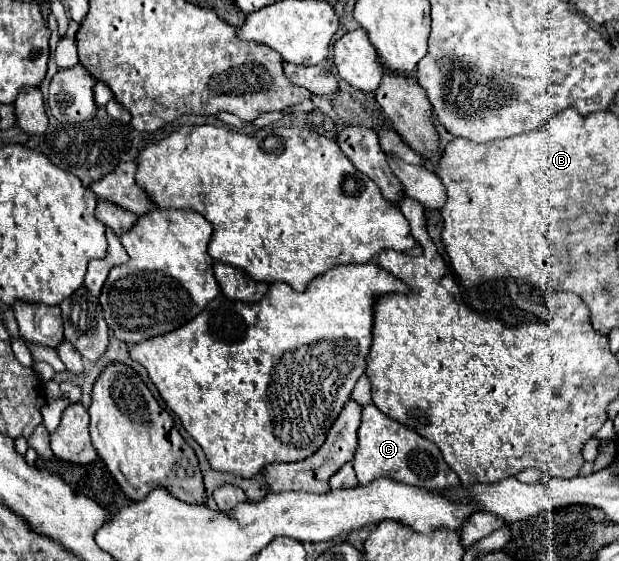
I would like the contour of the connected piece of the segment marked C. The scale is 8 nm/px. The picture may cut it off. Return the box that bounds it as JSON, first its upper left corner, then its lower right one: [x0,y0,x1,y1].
[353,403,459,491]

